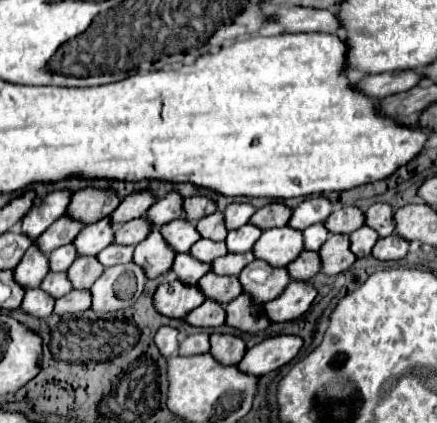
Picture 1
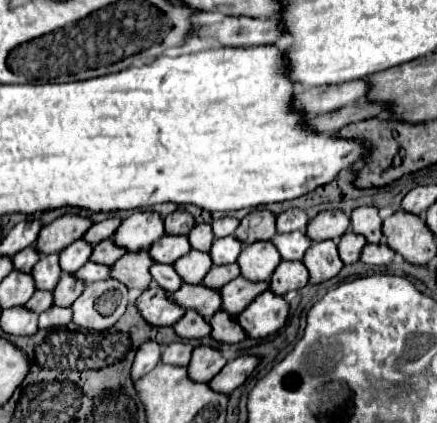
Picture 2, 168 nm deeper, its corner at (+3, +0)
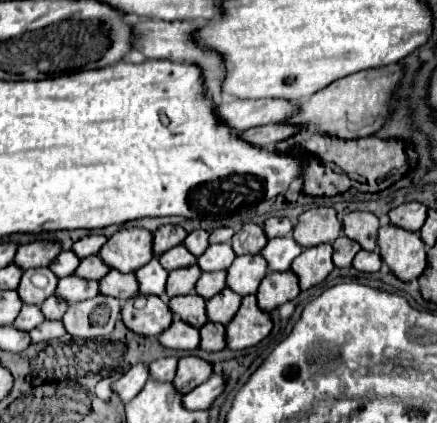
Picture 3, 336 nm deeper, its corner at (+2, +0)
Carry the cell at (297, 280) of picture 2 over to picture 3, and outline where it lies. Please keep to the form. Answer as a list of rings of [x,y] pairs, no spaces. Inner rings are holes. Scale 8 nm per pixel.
[[[288,270],[288,272],[270,272],[262,280],[256,298],[258,298],[258,306],[264,312],[272,312],[280,304],[294,300],[298,294],[300,294],[298,276],[292,270]]]

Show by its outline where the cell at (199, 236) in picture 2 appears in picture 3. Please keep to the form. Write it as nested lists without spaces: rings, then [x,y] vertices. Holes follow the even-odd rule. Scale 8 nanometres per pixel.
[[[194,230],[186,236],[184,240],[184,246],[194,254],[194,256],[200,256],[204,254],[204,250],[208,248],[208,232],[206,230]]]

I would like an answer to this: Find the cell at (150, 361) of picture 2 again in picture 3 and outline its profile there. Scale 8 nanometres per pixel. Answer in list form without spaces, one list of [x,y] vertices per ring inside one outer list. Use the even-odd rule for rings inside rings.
[[[134,364],[116,384],[114,384],[114,390],[120,394],[122,402],[130,402],[146,384],[148,380],[148,366],[146,364]]]

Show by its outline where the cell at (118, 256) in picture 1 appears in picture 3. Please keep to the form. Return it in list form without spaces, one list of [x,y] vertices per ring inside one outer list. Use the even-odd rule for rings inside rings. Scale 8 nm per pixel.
[[[72,274],[72,276],[66,276],[58,282],[56,294],[72,304],[72,302],[80,302],[80,300],[96,296],[98,286],[100,286],[98,280],[86,280],[86,278],[80,278],[80,276]]]

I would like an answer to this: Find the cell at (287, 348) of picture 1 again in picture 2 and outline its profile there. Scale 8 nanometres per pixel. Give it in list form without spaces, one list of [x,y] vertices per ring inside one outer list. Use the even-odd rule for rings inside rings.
[[[239,356],[227,362],[223,370],[213,380],[209,380],[209,386],[215,388],[215,392],[219,394],[231,394],[237,386],[241,386],[249,378],[249,374],[255,370],[257,364],[259,358],[255,356]]]

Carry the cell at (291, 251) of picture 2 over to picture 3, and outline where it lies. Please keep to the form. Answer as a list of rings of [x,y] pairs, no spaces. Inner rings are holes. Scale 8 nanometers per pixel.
[[[282,236],[282,238],[272,238],[266,244],[266,250],[262,250],[262,256],[268,262],[270,272],[284,272],[290,270],[292,260],[302,252],[302,246],[292,238],[292,236]]]

